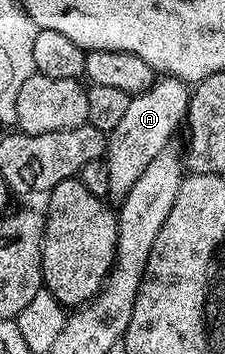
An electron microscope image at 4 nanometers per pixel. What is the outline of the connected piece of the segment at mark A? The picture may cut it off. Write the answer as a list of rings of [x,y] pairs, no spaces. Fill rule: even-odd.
[[[171,77],[157,78],[150,89],[129,98],[126,114],[106,139],[109,196],[122,197],[127,193],[134,181],[142,177],[142,169],[146,169],[146,165],[150,165],[150,161],[154,161],[154,157],[158,157],[158,153],[162,153],[162,149],[173,142],[172,134],[179,127],[181,130],[182,124],[187,120],[189,98],[189,84]]]

